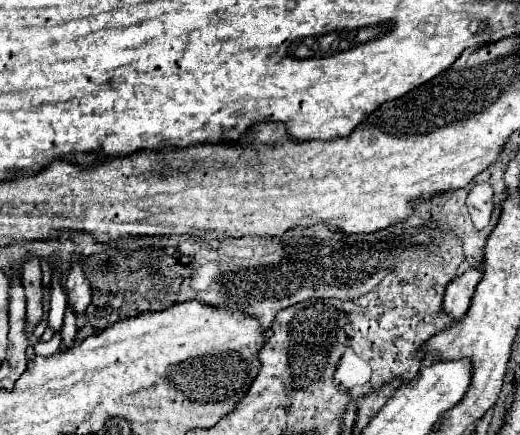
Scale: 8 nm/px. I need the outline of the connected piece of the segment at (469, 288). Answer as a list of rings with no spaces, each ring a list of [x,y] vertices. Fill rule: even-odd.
[[[469,267],[449,283],[449,289],[445,291],[445,313],[453,321],[459,321],[467,313],[479,281],[481,281],[481,269]]]

